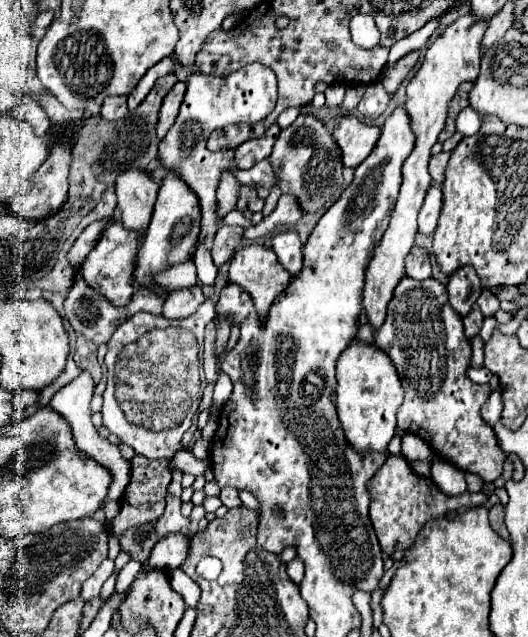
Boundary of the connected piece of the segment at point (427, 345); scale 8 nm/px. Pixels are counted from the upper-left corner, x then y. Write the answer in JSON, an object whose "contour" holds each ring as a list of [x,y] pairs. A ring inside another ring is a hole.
{"contour":[[[405,276],[395,288],[395,294],[389,302],[389,312],[383,328],[375,332],[375,346],[391,358],[405,390],[405,400],[397,412],[397,428],[401,432],[429,434],[419,438],[423,438],[437,456],[463,472],[477,474],[483,482],[493,482],[497,476],[501,476],[505,454],[497,444],[493,428],[479,414],[481,406],[491,394],[491,386],[479,386],[467,378],[467,368],[471,362],[471,342],[465,338],[461,316],[457,316],[457,312],[453,312],[451,304],[447,302],[445,286],[433,278],[413,280]]]}

